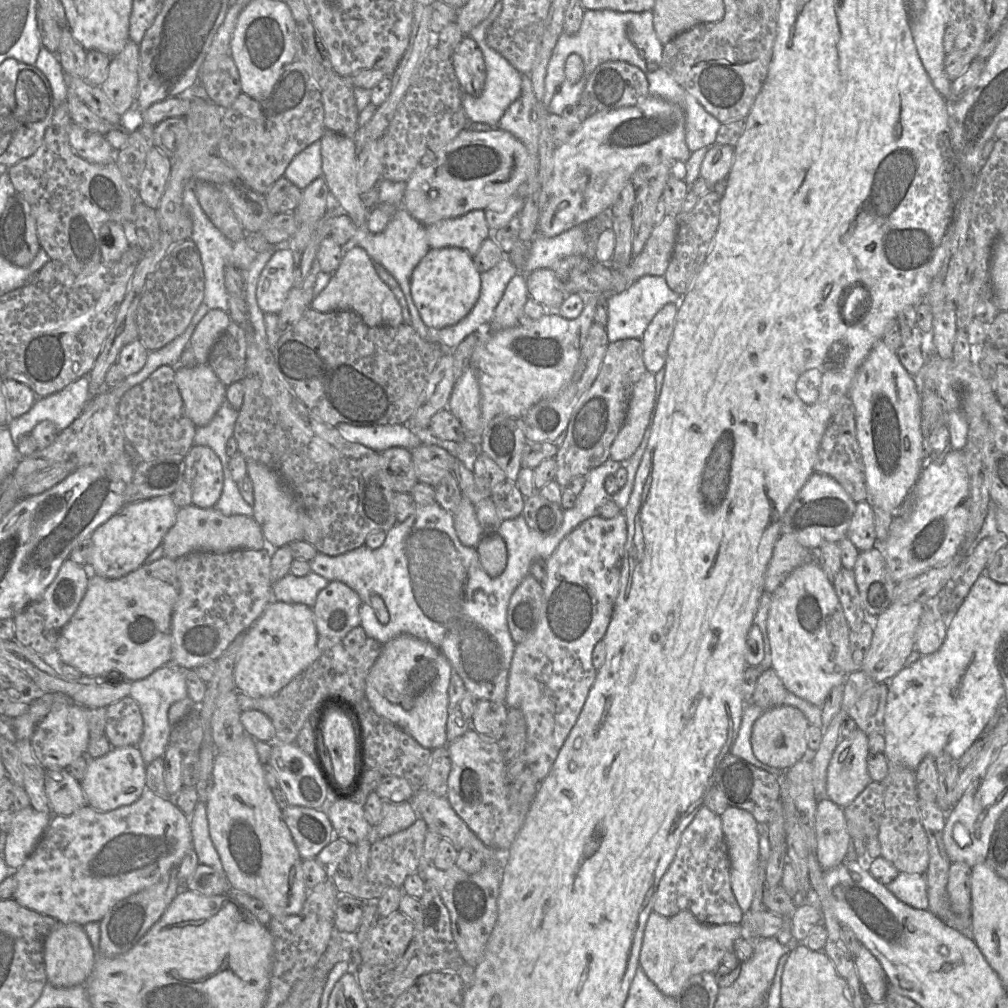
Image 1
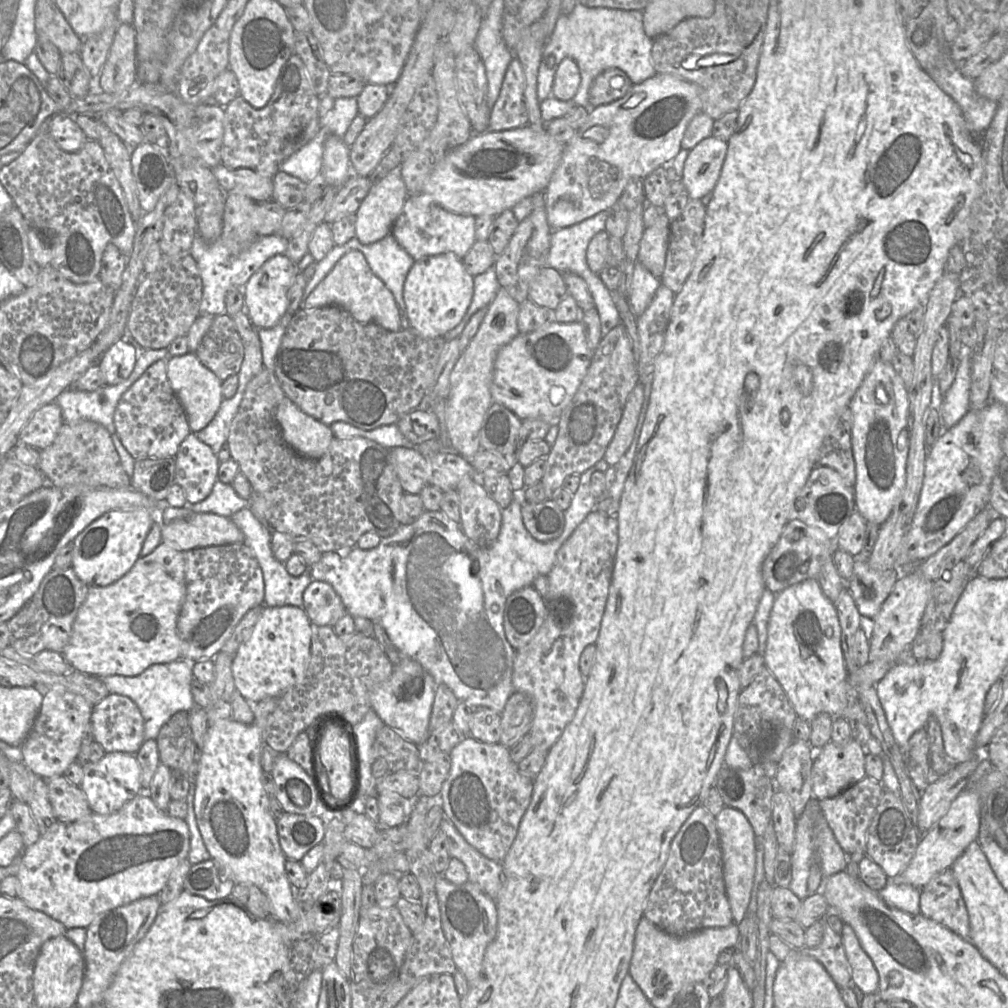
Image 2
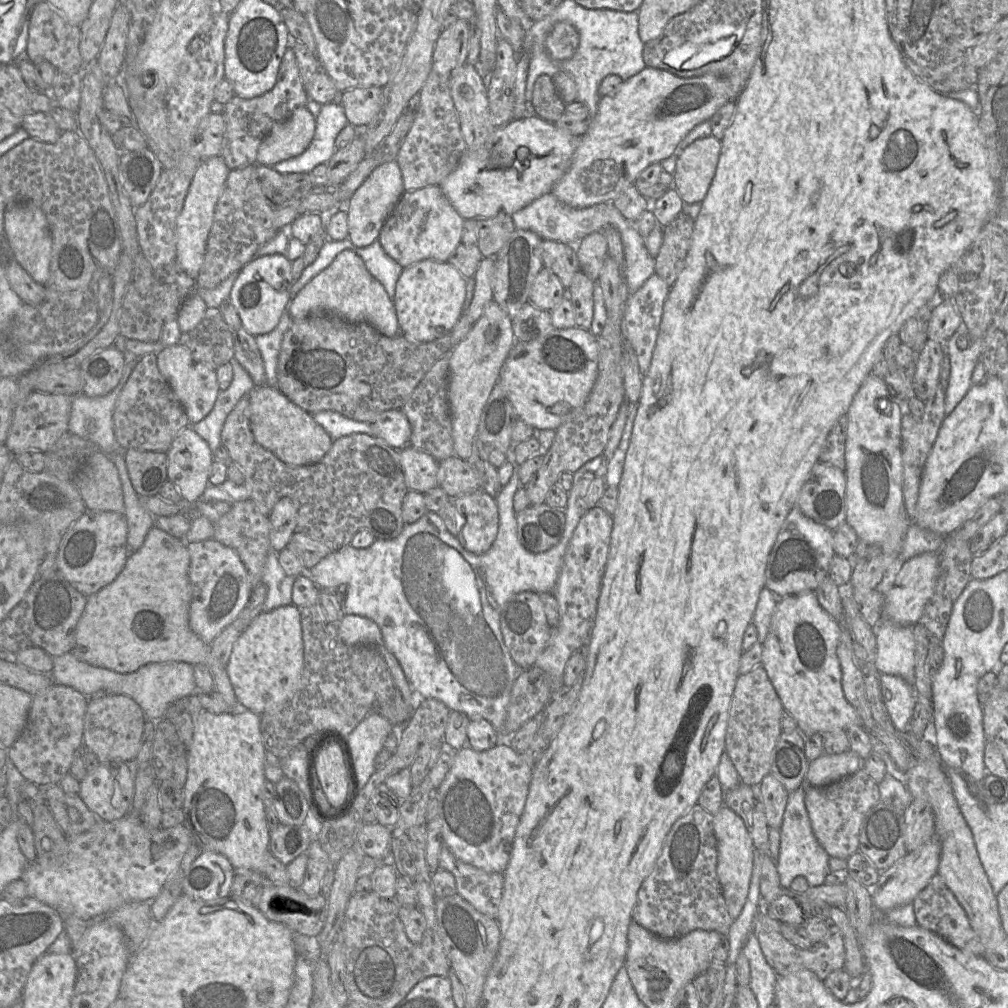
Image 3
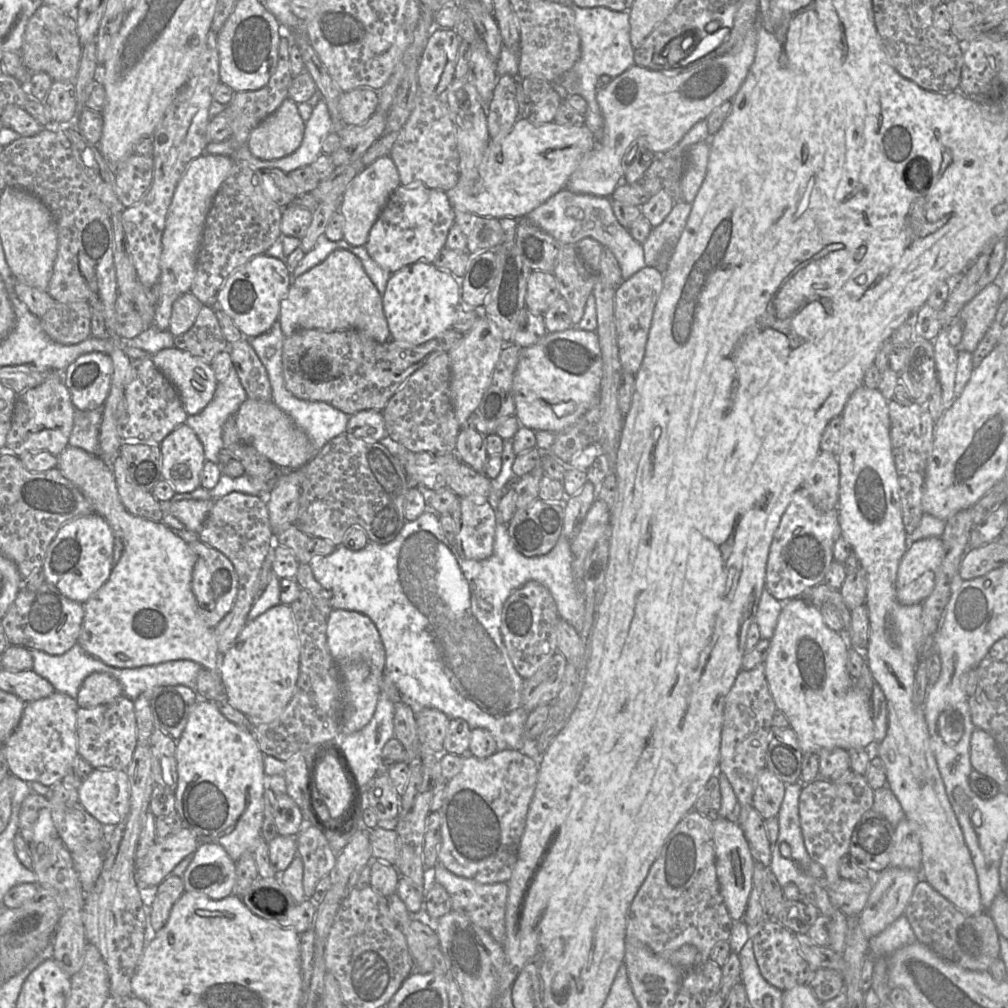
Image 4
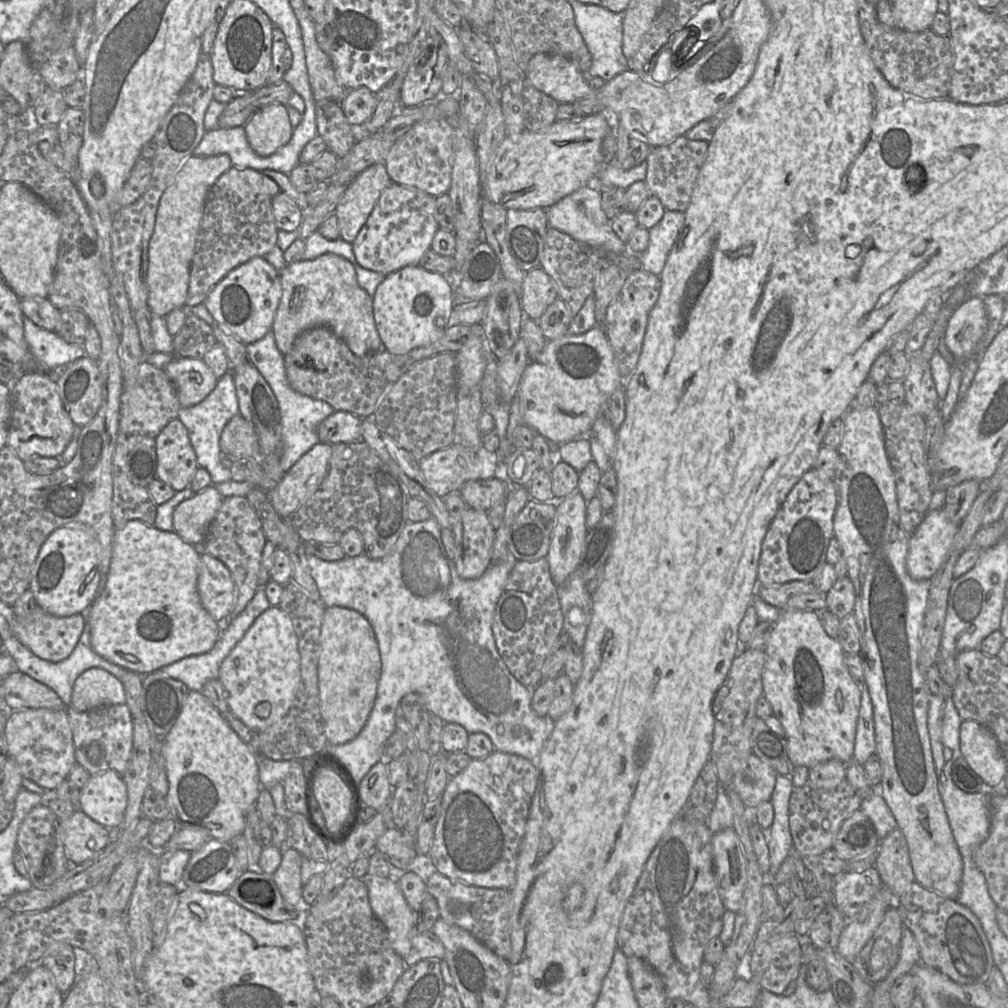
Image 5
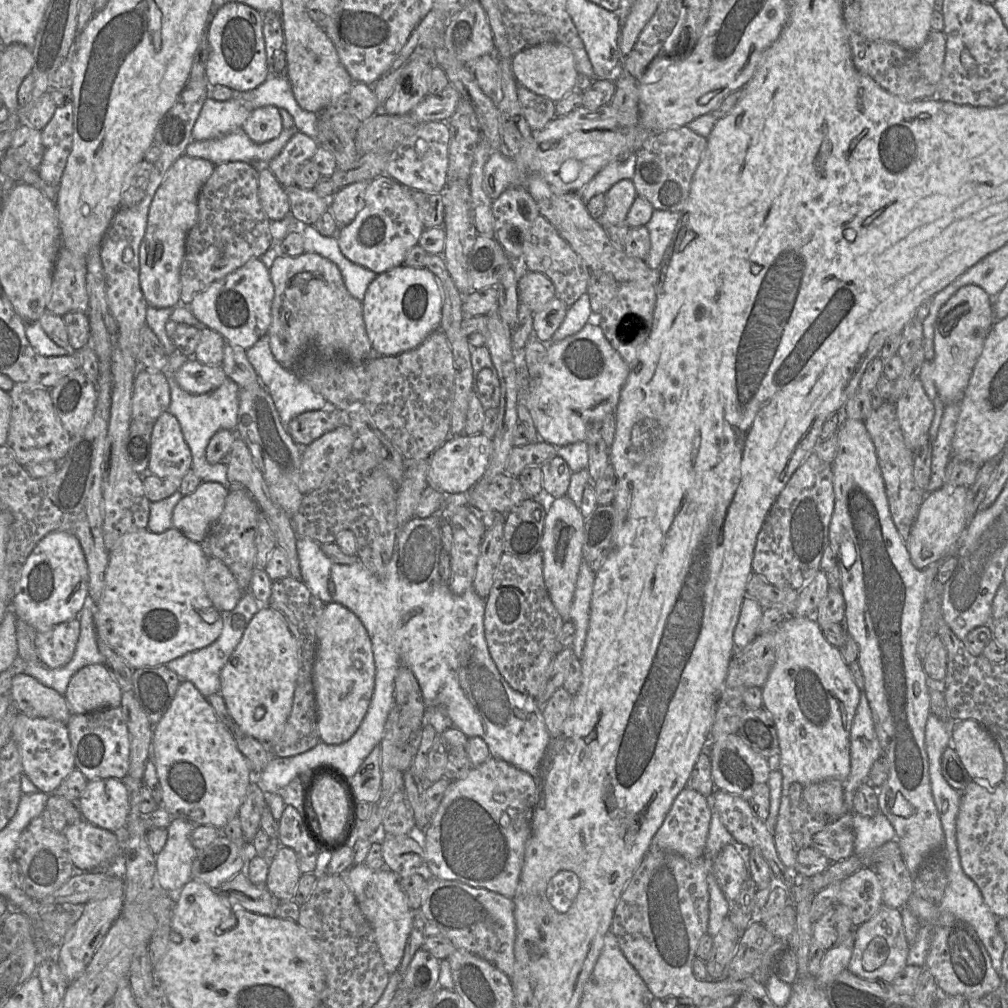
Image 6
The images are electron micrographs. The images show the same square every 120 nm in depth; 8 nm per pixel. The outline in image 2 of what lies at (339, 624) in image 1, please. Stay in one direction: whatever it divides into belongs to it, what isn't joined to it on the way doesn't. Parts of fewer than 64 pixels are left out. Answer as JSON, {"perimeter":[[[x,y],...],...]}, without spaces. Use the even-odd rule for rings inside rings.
{"perimeter":[[[313,581],[303,593],[303,608],[312,624],[334,626],[347,612],[333,587],[326,582]]]}

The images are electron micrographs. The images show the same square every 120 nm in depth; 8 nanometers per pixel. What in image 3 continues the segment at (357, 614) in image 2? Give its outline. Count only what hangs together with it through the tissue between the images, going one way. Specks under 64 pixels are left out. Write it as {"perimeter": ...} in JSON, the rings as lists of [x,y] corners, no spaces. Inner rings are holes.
{"perimeter":[[[602,455],[586,462],[576,472],[573,473],[573,487],[568,492],[568,502],[565,507],[565,530],[560,542],[551,549],[543,553],[530,553],[523,548],[517,536],[516,512],[513,509],[513,498],[521,484],[518,476],[519,465],[514,462],[513,475],[509,482],[501,489],[495,500],[499,513],[498,534],[491,548],[481,555],[473,554],[467,551],[459,542],[457,536],[452,535],[446,528],[442,518],[438,513],[426,512],[418,521],[412,524],[406,524],[400,535],[391,540],[378,540],[368,548],[354,548],[346,546],[338,551],[331,552],[323,558],[318,564],[310,569],[310,580],[319,588],[324,588],[327,593],[336,593],[340,585],[346,586],[344,594],[337,595],[341,604],[341,609],[345,615],[359,615],[373,620],[379,627],[384,641],[384,646],[392,653],[399,662],[403,672],[408,679],[410,685],[420,699],[438,699],[442,701],[451,711],[459,711],[466,714],[470,721],[472,719],[484,719],[492,724],[492,726],[500,733],[503,730],[507,708],[510,702],[510,696],[514,682],[518,678],[522,669],[513,661],[509,649],[504,643],[504,639],[500,629],[500,616],[506,602],[514,595],[532,591],[536,593],[553,593],[556,581],[560,574],[563,564],[566,548],[573,536],[573,533],[581,519],[583,513],[583,498],[577,495],[577,483],[585,472],[596,472],[603,462],[607,462]]]}

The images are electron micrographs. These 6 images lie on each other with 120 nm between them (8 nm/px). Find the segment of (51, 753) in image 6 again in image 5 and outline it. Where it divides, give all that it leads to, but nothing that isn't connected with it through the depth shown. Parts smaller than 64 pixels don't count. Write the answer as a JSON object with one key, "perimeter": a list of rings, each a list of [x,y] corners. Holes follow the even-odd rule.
{"perimeter":[[[46,708],[10,711],[3,733],[8,745],[8,757],[18,765],[22,777],[48,791],[54,791],[75,765],[73,733],[67,709]]]}

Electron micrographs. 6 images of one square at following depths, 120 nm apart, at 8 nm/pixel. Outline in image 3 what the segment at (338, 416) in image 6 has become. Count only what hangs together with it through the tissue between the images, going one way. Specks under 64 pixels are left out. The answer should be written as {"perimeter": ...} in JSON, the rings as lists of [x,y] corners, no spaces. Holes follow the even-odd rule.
{"perimeter":[[[400,409],[384,411],[369,424],[373,436],[383,439],[389,446],[393,448],[409,446],[411,426]]]}

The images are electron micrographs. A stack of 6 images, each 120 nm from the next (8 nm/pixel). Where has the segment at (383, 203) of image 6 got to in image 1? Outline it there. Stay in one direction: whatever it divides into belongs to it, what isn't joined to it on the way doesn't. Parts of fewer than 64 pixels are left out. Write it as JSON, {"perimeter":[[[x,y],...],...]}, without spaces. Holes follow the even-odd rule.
{"perimeter":[[[482,209],[425,226],[431,249],[457,247],[467,251],[472,257],[477,254],[482,243],[492,237],[485,210]]]}

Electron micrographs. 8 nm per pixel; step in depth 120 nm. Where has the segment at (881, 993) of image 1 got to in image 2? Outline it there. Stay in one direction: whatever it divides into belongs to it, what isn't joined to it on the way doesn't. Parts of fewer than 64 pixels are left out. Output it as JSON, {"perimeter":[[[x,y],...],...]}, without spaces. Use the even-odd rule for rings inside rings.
{"perimeter":[[[844,923],[841,935],[847,961],[851,970],[852,983],[854,986],[859,987],[864,994],[875,994],[878,989],[879,975],[871,958],[860,945],[853,928],[849,924]]]}

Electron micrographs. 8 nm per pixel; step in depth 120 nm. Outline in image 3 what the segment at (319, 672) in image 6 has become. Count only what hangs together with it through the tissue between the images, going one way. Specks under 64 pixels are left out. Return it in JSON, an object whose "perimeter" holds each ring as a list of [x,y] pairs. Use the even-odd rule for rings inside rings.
{"perimeter":[[[345,615],[337,625],[340,639],[347,645],[384,645],[378,625],[371,619],[359,615]]]}

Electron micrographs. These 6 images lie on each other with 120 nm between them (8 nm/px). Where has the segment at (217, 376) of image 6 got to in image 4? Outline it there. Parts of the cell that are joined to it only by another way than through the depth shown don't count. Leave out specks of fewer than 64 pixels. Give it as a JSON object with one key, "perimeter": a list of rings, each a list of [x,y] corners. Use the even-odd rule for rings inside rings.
{"perimeter":[[[176,347],[160,350],[152,360],[178,391],[188,415],[200,413],[212,400],[218,381],[210,364]]]}

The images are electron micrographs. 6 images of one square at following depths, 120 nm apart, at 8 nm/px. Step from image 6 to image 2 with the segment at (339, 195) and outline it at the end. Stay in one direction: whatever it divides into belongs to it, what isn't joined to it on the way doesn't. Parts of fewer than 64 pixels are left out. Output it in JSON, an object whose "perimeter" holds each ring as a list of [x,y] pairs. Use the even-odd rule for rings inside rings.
{"perimeter":[[[390,172],[374,183],[355,213],[355,237],[368,245],[390,234],[408,195],[398,172]]]}

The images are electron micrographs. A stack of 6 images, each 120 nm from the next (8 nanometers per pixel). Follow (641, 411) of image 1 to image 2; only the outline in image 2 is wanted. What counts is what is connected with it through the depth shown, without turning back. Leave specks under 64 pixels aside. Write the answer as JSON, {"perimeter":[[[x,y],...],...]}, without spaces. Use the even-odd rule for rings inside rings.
{"perimeter":[[[638,382],[627,398],[621,420],[605,451],[603,459],[609,465],[616,465],[631,446],[643,401],[644,386],[641,382]]]}

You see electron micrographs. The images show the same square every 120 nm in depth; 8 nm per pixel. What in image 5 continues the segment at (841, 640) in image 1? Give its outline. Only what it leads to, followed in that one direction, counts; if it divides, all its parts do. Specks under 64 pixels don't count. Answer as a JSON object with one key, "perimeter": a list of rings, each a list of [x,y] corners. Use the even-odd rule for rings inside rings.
{"perimeter":[[[781,611],[765,647],[762,673],[763,696],[785,730],[787,752],[794,767],[813,767],[817,763],[837,759],[848,764],[853,759],[857,721],[861,706],[860,685],[851,676],[839,641],[829,637],[822,627],[819,612]]]}

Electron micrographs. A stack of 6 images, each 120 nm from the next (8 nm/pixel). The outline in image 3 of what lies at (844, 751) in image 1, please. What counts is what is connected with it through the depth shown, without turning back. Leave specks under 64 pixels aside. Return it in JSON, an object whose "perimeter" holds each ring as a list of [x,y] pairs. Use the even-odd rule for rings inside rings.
{"perimeter":[[[850,749],[840,754],[823,753],[810,762],[806,787],[824,787],[852,775],[863,767],[863,761]]]}

